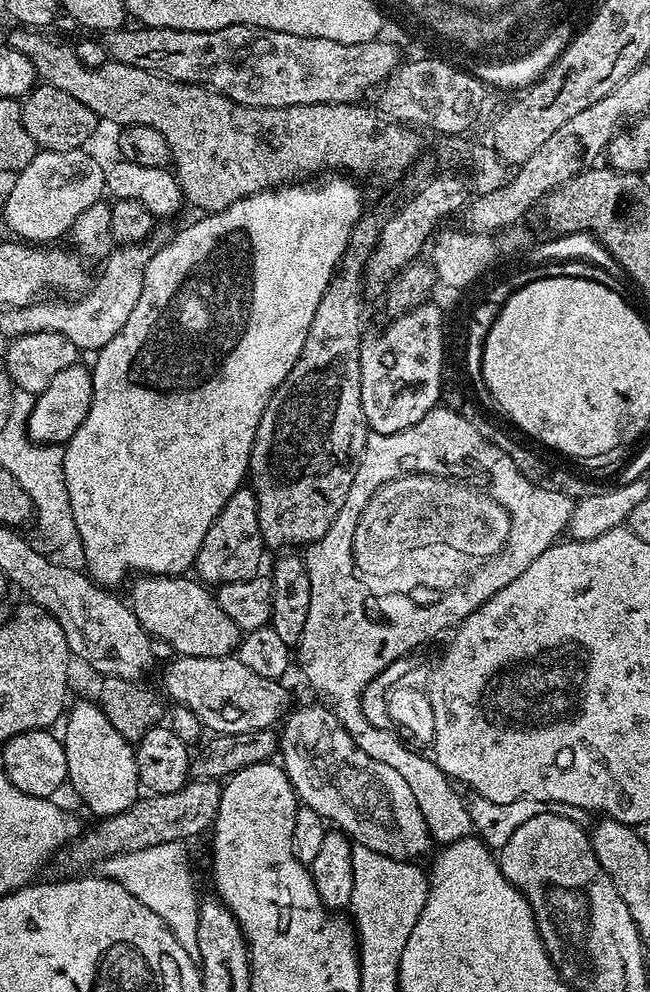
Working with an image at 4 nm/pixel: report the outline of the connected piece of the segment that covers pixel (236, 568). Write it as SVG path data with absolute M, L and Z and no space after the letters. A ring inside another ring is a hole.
M242 486L230 498L230 502L222 506L222 514L214 518L214 526L206 530L206 538L202 538L202 546L196 555L194 572L208 586L242 582L261 571L264 552L266 545L258 522L258 502L251 487Z

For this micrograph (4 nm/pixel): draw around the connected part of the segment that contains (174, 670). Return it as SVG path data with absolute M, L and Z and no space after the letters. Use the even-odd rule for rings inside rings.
M177 655L167 661L164 672L163 691L176 699L177 705L191 709L199 717L201 725L209 728L212 734L242 734L243 732L258 732L273 727L272 723L279 721L285 715L288 704L288 692L283 683L266 678L258 678L254 670L242 666L238 658L194 658L193 656Z

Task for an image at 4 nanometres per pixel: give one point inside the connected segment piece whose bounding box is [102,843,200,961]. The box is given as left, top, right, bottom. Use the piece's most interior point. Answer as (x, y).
(158, 875)

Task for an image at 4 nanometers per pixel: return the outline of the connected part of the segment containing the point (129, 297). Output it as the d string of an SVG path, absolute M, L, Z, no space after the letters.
M156 226L148 235L148 239L143 240L141 244L113 247L111 256L103 265L104 273L101 274L96 289L94 289L94 284L91 290L85 291L79 298L33 299L23 306L9 307L5 311L8 313L4 316L4 328L8 331L7 335L14 337L39 332L57 332L70 338L70 342L74 342L77 350L84 351L85 348L89 354L92 354L104 348L106 342L110 342L110 338L114 338L114 334L118 334L118 330L122 330L122 326L126 326L126 318L130 318L134 306L138 306L146 266L150 266L150 258L154 258L156 251L163 244L167 244L169 239L170 232Z

